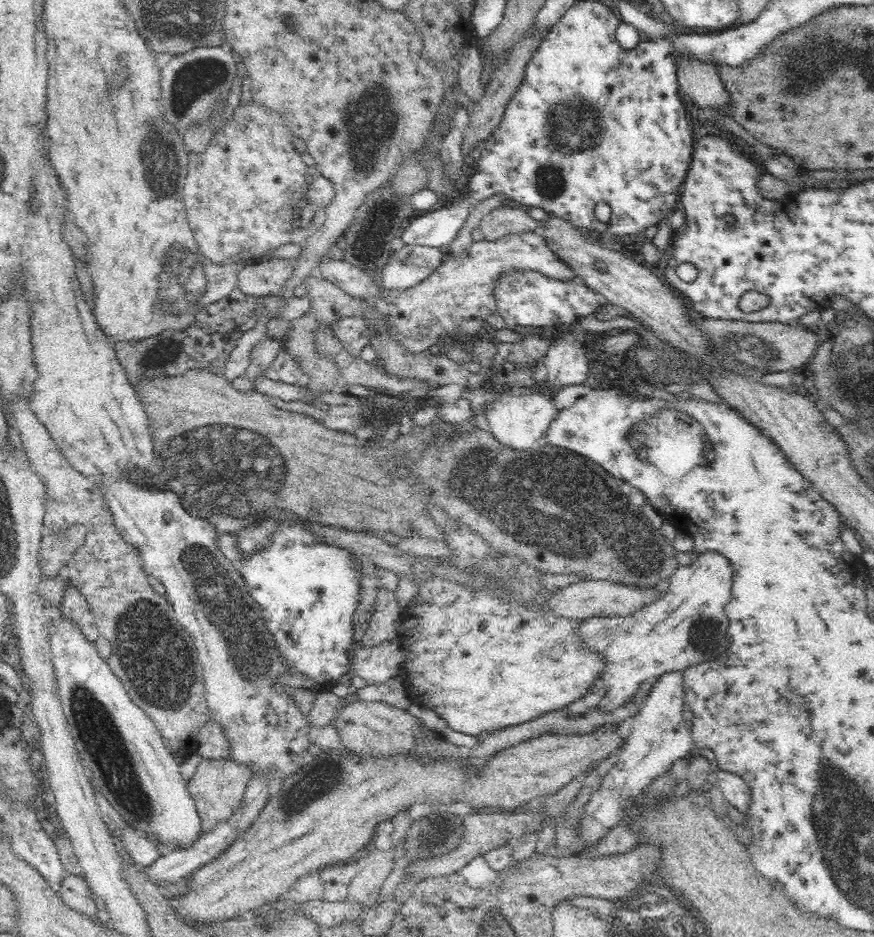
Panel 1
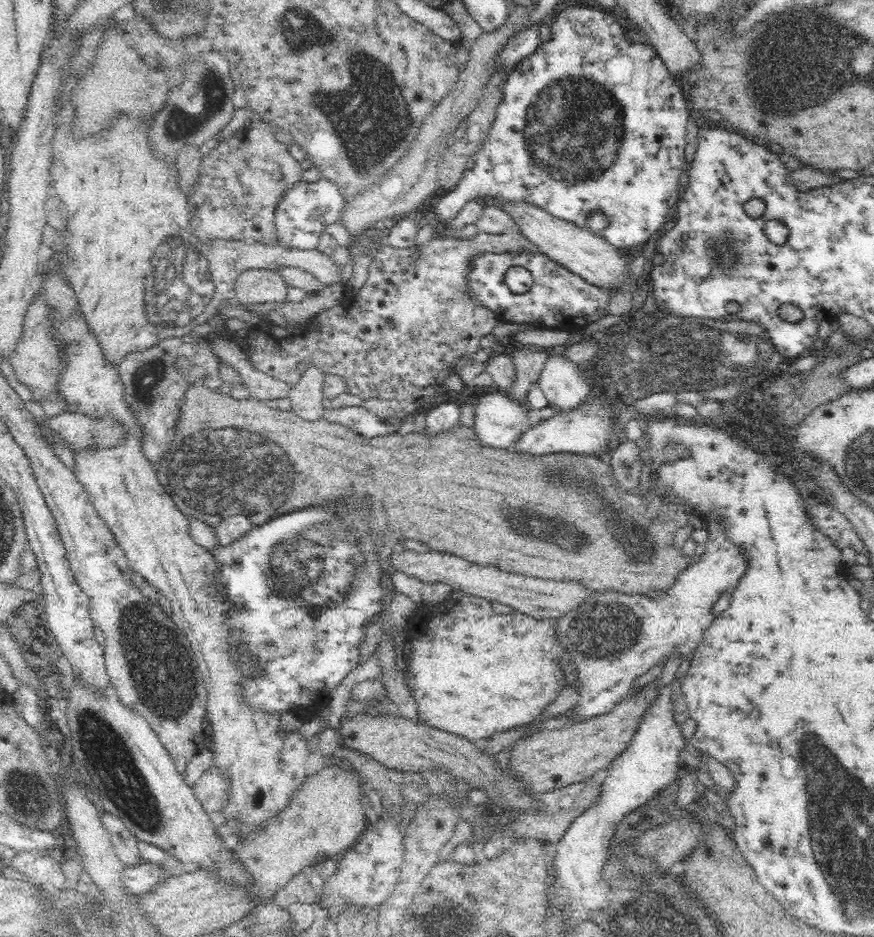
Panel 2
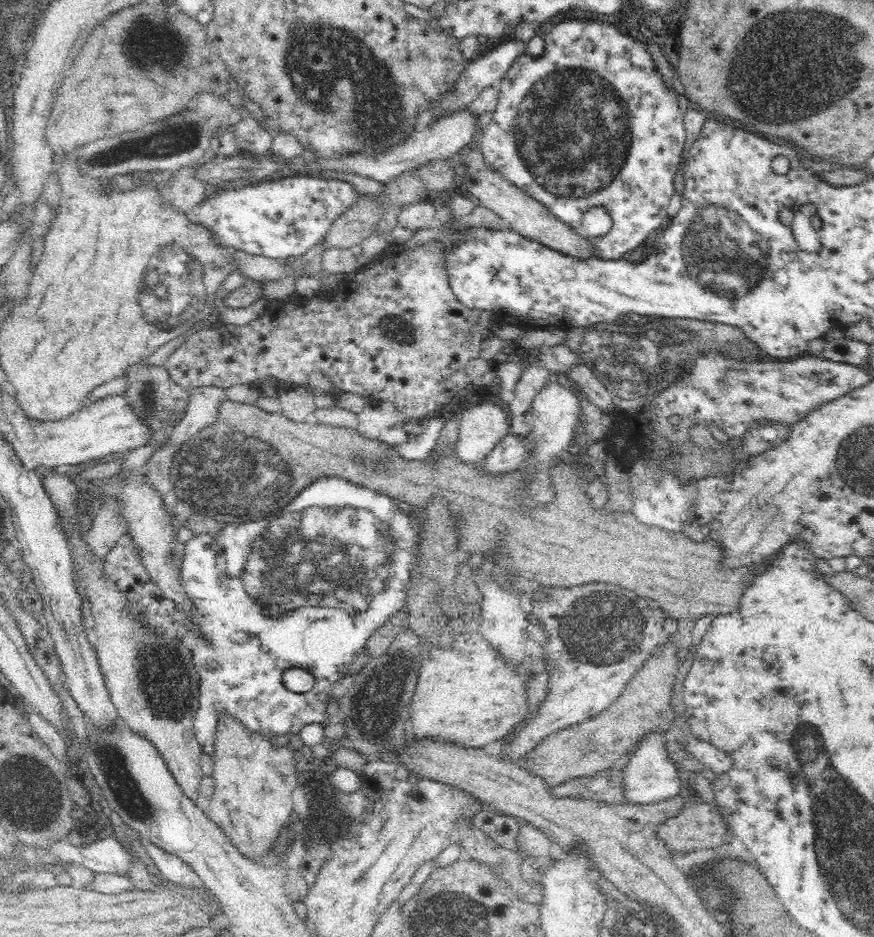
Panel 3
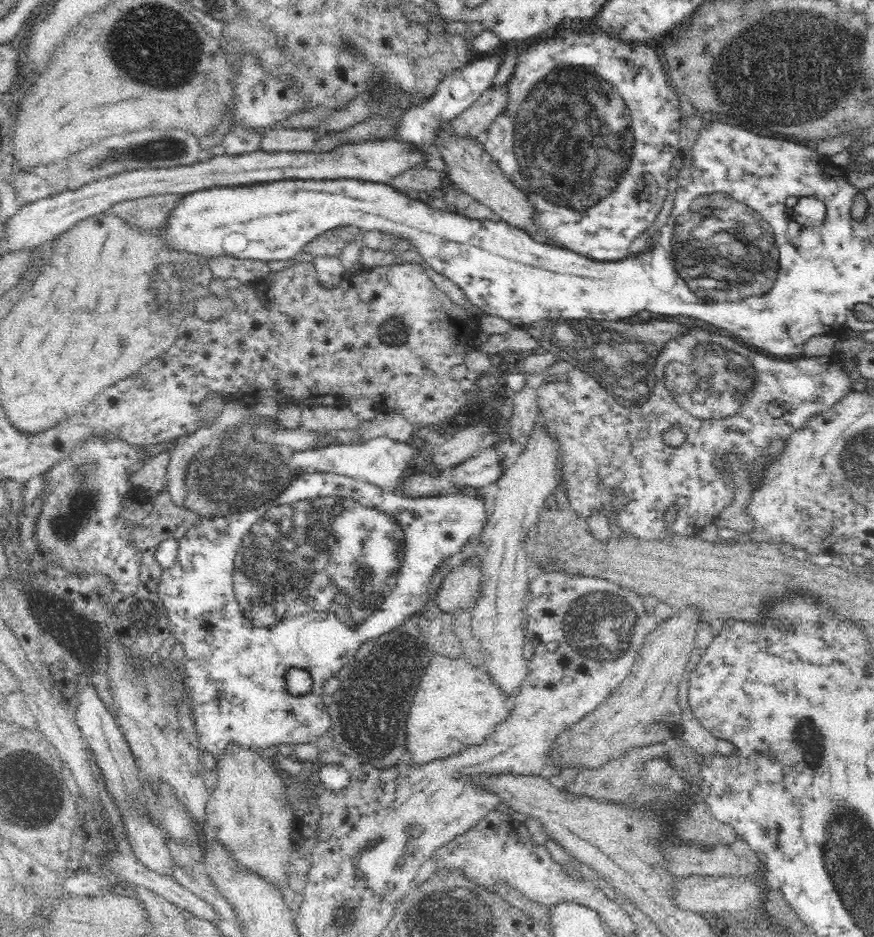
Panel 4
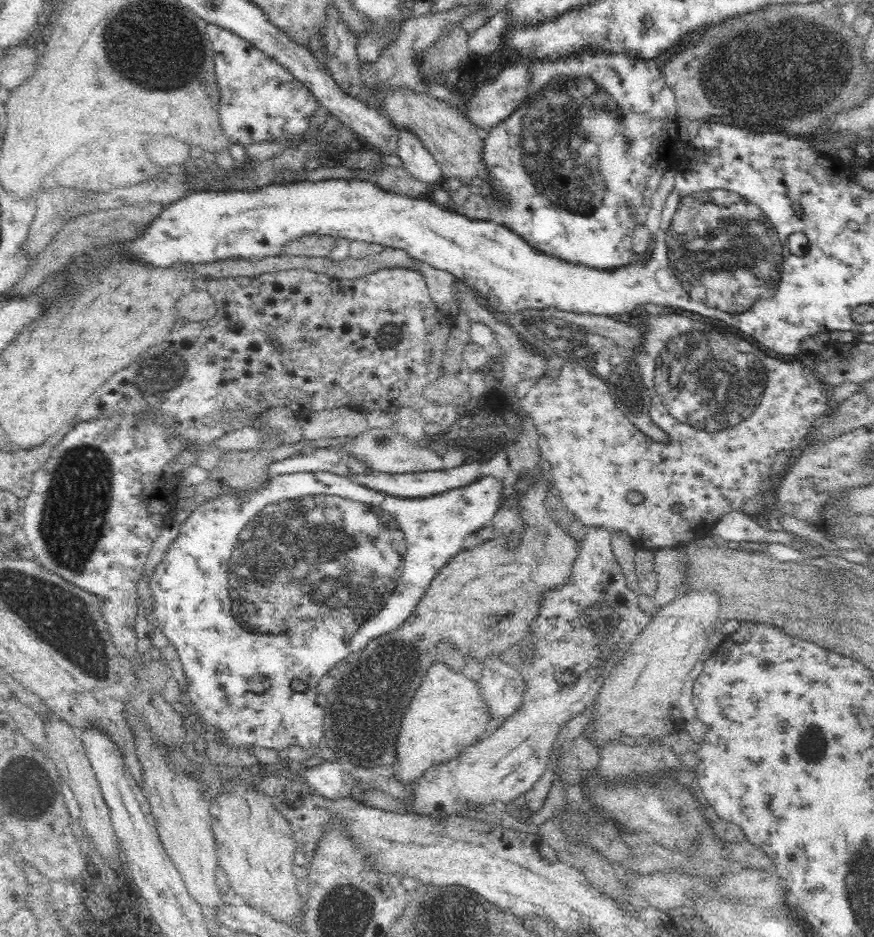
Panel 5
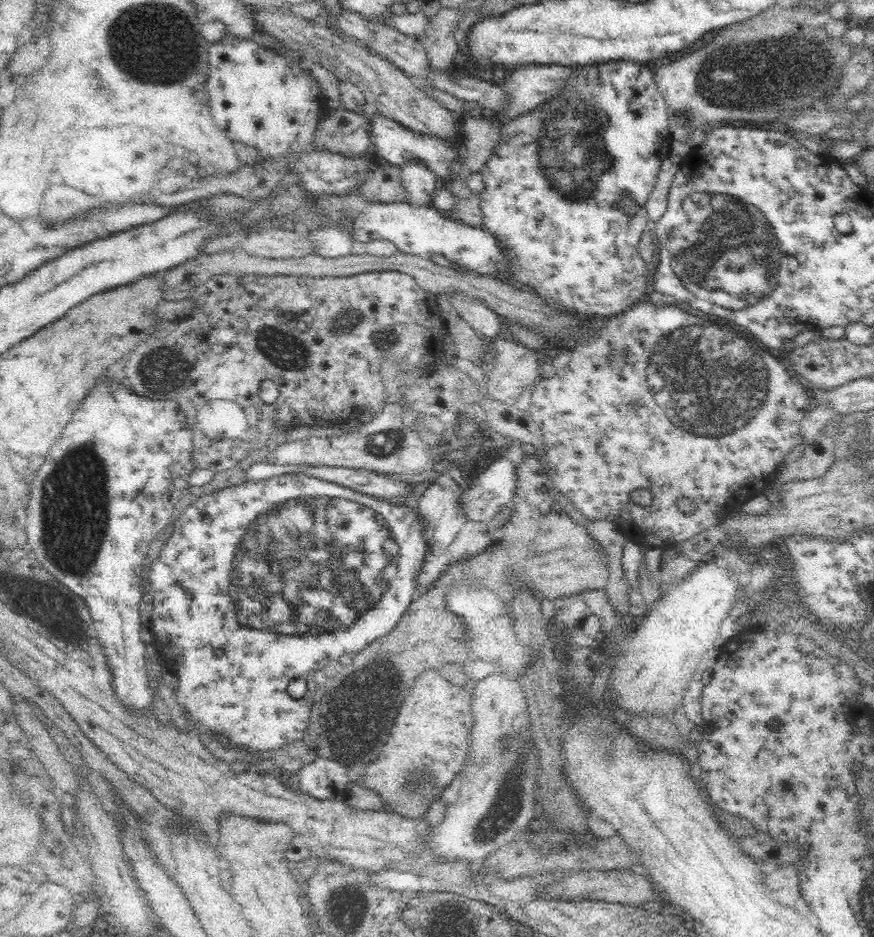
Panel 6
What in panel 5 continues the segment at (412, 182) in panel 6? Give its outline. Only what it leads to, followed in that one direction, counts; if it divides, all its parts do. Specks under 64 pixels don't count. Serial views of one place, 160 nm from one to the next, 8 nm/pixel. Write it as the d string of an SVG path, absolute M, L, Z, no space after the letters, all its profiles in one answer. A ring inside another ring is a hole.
M398 128L397 155L403 167L416 179L432 186L442 179L441 168L415 132Z

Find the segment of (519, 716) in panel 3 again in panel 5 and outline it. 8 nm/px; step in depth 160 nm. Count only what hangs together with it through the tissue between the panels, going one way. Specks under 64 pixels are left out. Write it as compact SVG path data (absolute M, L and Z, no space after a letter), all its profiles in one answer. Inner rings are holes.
M434 662L404 714L396 744L396 773L393 777L405 784L414 782L434 764L448 762L464 746L474 744L480 734L486 732L488 722L490 712L480 698L478 686L464 674L450 670L442 662Z

